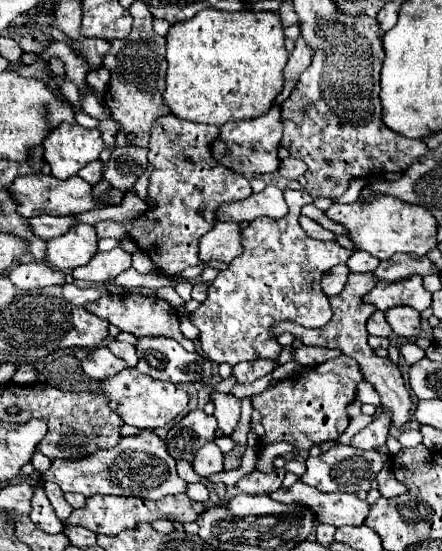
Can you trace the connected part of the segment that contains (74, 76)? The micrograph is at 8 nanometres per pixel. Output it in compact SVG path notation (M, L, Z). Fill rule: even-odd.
M54 42L40 55L23 53L20 62L30 65L38 58L49 61L53 57L59 57L65 64L66 76L73 83L77 84L80 98L85 94L93 93L93 88L86 80L90 66L64 43Z

